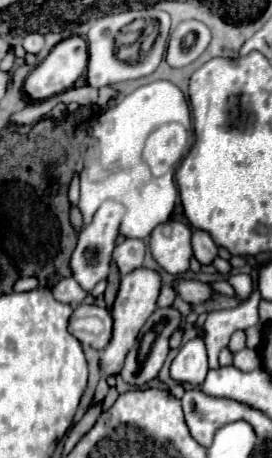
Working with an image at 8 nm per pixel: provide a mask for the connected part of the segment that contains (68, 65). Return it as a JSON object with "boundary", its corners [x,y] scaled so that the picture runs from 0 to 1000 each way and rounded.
{"boundary":[[[301,81],[221,90],[184,120],[118,151],[88,177],[88,212],[103,221],[162,221],[272,190],[324,142],[324,98]]]}

